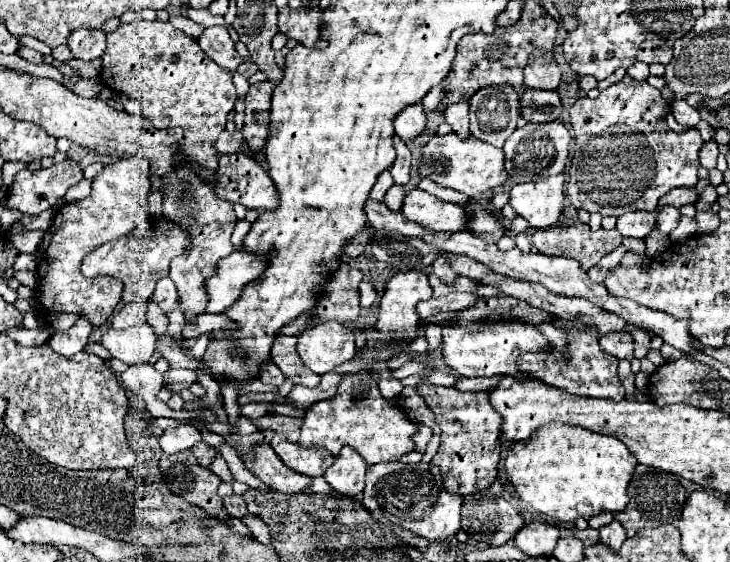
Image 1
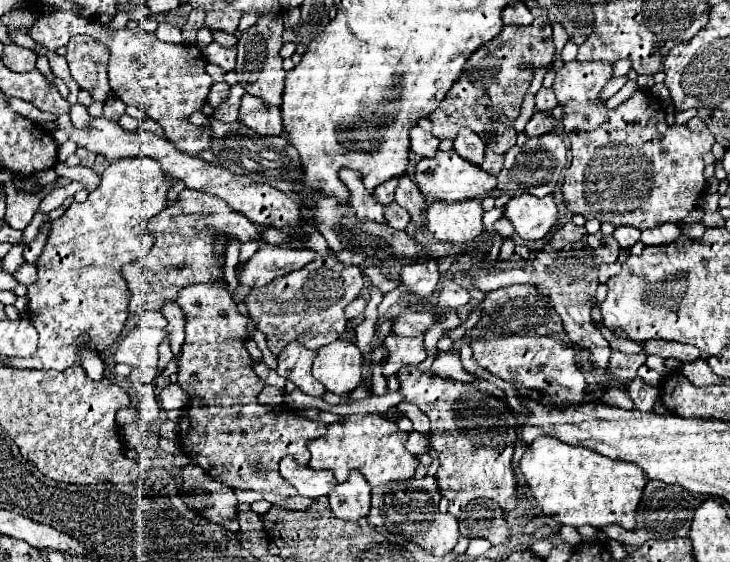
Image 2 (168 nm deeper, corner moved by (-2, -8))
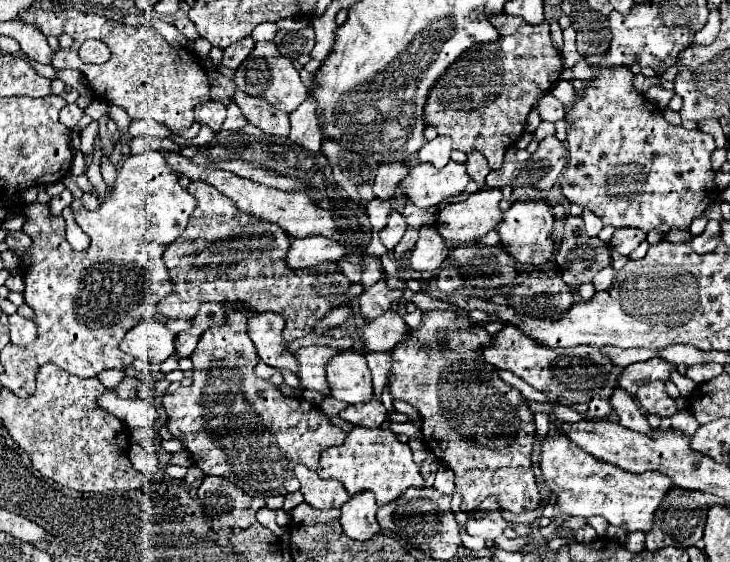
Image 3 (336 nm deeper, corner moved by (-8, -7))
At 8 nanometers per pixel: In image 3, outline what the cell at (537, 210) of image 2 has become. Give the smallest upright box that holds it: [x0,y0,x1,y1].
[496,201,554,267]

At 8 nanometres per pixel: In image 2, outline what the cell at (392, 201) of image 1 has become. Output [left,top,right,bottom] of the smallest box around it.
[384,202,410,230]

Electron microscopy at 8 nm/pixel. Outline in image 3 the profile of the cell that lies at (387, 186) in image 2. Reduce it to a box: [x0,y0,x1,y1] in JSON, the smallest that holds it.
[374,163,408,199]

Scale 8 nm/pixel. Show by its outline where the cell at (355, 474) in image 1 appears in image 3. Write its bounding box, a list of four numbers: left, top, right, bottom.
[342,493,380,541]

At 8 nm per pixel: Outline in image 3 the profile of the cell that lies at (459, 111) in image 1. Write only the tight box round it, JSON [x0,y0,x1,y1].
[466,153,490,187]

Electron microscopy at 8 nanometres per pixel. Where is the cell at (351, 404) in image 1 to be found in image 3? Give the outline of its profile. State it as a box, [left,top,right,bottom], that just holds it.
[318,427,424,505]

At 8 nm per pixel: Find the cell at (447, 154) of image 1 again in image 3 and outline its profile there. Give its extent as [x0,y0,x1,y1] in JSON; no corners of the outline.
[402,161,470,207]

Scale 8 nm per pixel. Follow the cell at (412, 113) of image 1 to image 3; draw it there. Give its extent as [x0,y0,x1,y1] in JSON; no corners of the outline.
[418,137,450,169]

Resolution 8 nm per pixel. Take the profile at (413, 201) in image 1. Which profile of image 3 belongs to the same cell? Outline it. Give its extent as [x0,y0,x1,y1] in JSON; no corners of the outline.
[436,189,502,245]

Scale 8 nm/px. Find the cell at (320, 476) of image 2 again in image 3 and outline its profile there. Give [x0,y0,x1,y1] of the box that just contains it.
[294,465,350,509]

